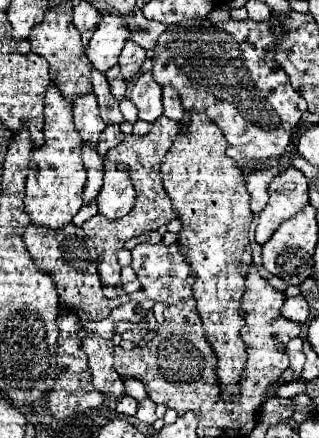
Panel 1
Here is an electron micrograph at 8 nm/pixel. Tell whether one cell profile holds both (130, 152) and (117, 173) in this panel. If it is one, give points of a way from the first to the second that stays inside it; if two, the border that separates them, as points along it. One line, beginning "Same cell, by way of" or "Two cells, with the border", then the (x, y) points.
Two cells, with the border (131, 211), (136, 205), (137, 192), (129, 173), (129, 166), (126, 166), (124, 163), (112, 162), (110, 159), (104, 159)

